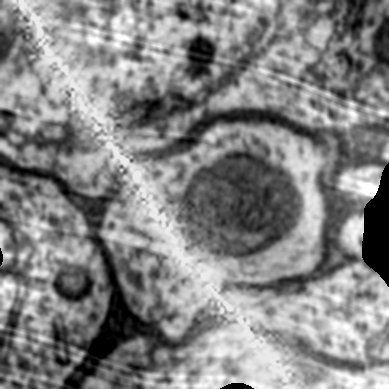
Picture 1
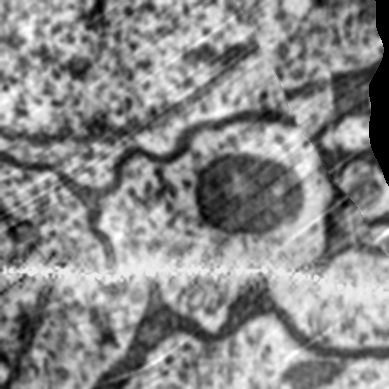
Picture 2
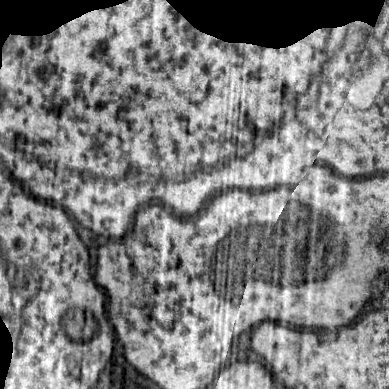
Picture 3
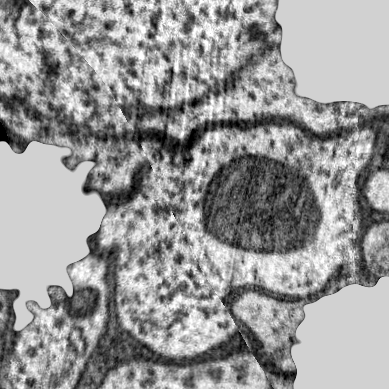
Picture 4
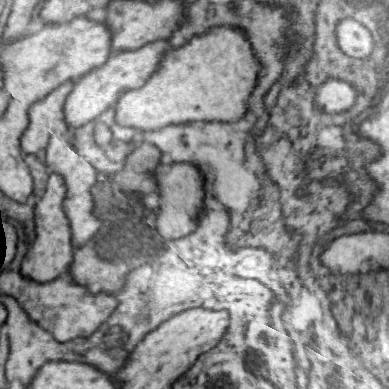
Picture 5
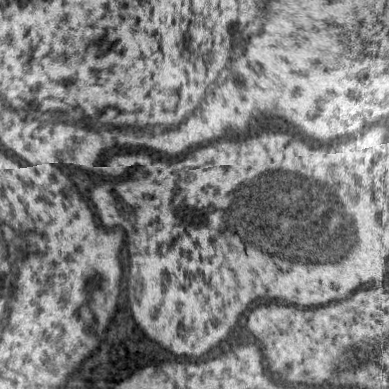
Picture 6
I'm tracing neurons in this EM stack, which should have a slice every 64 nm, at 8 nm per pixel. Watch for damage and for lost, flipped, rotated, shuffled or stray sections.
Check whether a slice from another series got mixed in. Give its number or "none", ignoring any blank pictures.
5

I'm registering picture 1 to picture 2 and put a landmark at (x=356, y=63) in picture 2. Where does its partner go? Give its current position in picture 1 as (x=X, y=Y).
(x=373, y=107)

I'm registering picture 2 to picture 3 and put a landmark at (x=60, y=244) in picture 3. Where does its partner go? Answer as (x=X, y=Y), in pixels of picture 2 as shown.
(x=52, y=199)

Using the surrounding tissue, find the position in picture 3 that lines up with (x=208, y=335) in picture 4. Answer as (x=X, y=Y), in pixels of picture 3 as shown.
(x=198, y=376)

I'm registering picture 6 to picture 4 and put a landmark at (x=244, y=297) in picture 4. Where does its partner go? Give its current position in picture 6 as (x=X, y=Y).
(x=261, y=303)

